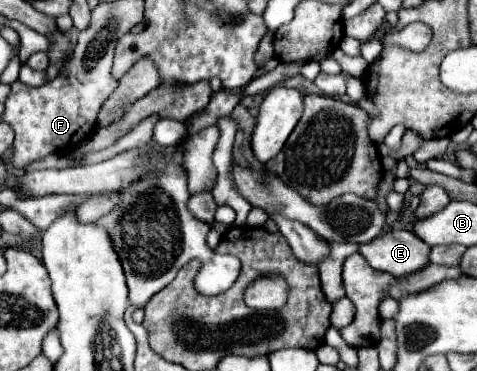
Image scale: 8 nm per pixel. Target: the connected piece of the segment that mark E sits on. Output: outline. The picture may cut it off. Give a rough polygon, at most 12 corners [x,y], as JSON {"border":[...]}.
{"border":[[409,230],[361,244],[373,268],[397,278],[429,264],[427,244]]}

